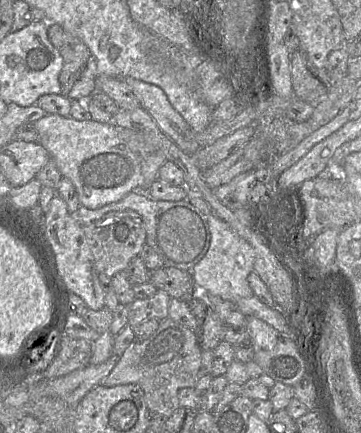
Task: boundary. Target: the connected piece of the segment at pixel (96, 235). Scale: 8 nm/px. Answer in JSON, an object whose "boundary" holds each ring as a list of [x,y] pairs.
{"boundary":[[[132,210],[109,212],[101,219],[89,225],[83,225],[83,231],[98,273],[104,273],[110,278],[124,271],[131,260],[139,256],[146,244],[143,220],[138,213]]]}

